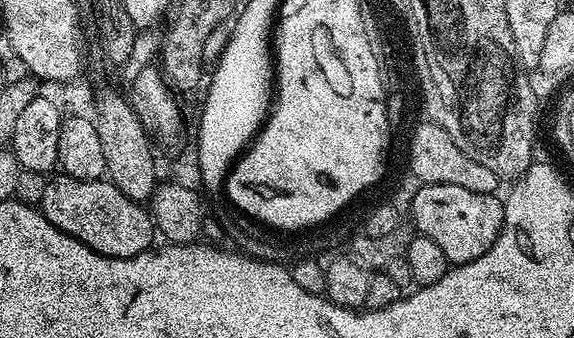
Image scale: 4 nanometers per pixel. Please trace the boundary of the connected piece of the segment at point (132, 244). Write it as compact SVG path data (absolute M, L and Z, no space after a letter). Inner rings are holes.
M66 176L52 177L45 188L45 200L42 212L58 230L81 240L93 252L106 258L135 258L141 252L152 249L157 231L151 215L140 203L129 200L125 192L121 192L109 180L81 180Z

